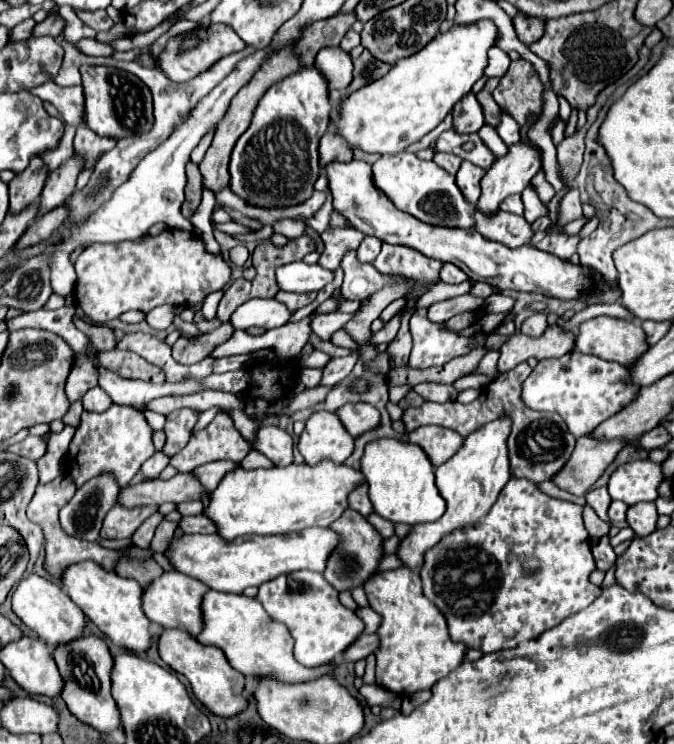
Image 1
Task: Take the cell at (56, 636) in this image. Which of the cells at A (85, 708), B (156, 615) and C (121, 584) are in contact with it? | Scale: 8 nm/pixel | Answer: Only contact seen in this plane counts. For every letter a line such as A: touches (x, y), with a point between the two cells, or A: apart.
A: touches (68, 642)
B: apart
C: touches (74, 601)

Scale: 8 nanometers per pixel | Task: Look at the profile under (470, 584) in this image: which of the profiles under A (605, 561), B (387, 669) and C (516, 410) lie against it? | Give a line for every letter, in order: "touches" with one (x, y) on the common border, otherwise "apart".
A: touches (593, 556)
B: touches (439, 611)
C: touches (525, 478)

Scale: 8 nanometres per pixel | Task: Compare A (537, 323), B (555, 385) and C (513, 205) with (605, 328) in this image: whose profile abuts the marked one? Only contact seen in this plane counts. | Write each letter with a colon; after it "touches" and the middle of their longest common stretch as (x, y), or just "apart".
A: apart
B: touches (600, 357)
C: apart

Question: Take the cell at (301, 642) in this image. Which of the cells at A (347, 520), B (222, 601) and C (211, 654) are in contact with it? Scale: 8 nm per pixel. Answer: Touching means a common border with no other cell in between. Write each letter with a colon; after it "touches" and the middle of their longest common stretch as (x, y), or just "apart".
A: touches (330, 583)
B: touches (290, 637)
C: apart

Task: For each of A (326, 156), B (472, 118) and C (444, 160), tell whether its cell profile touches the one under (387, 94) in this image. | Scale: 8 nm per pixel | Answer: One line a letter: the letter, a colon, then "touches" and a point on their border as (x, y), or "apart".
A: touches (344, 138)
B: touches (458, 101)
C: apart

